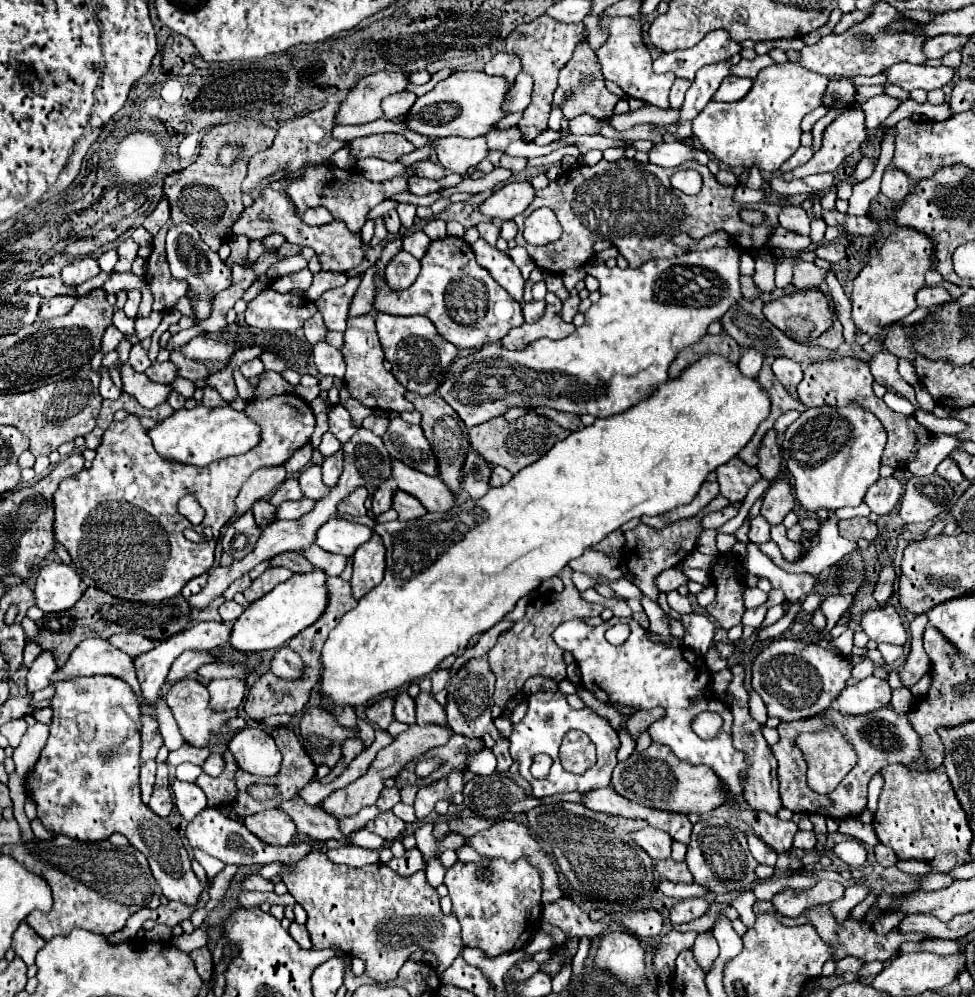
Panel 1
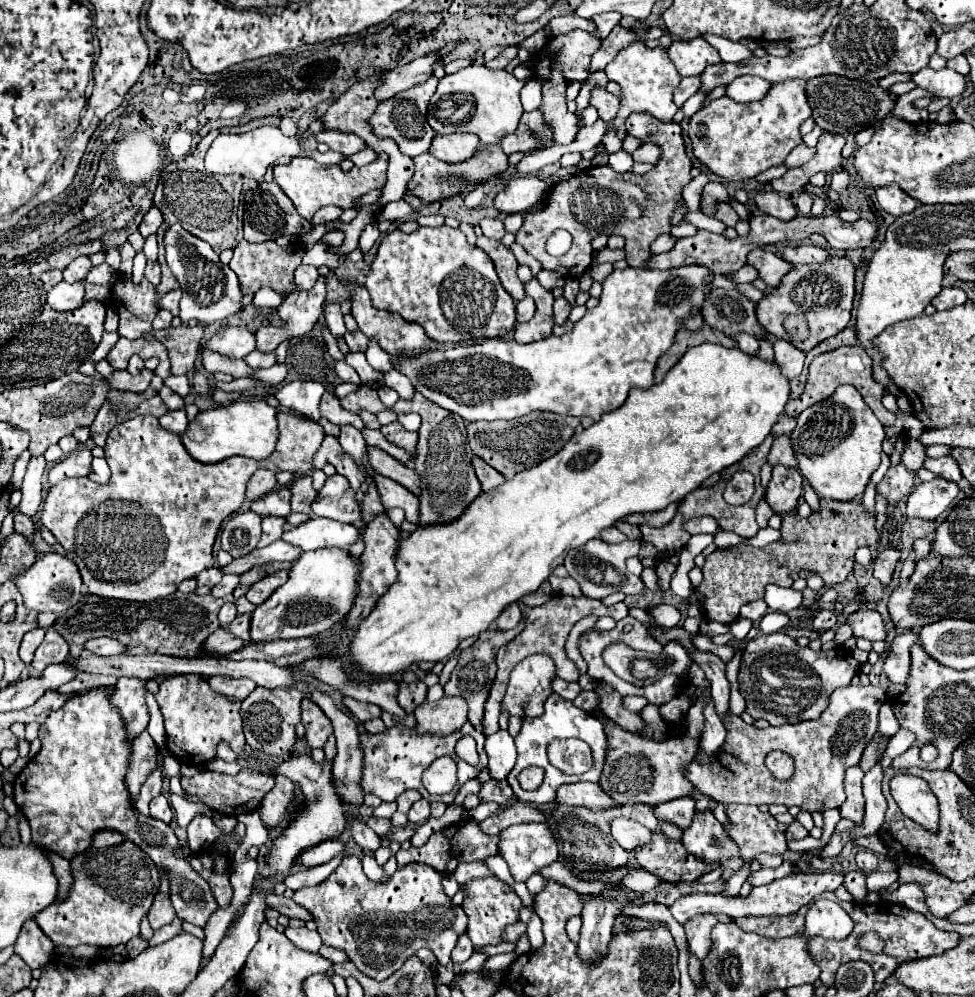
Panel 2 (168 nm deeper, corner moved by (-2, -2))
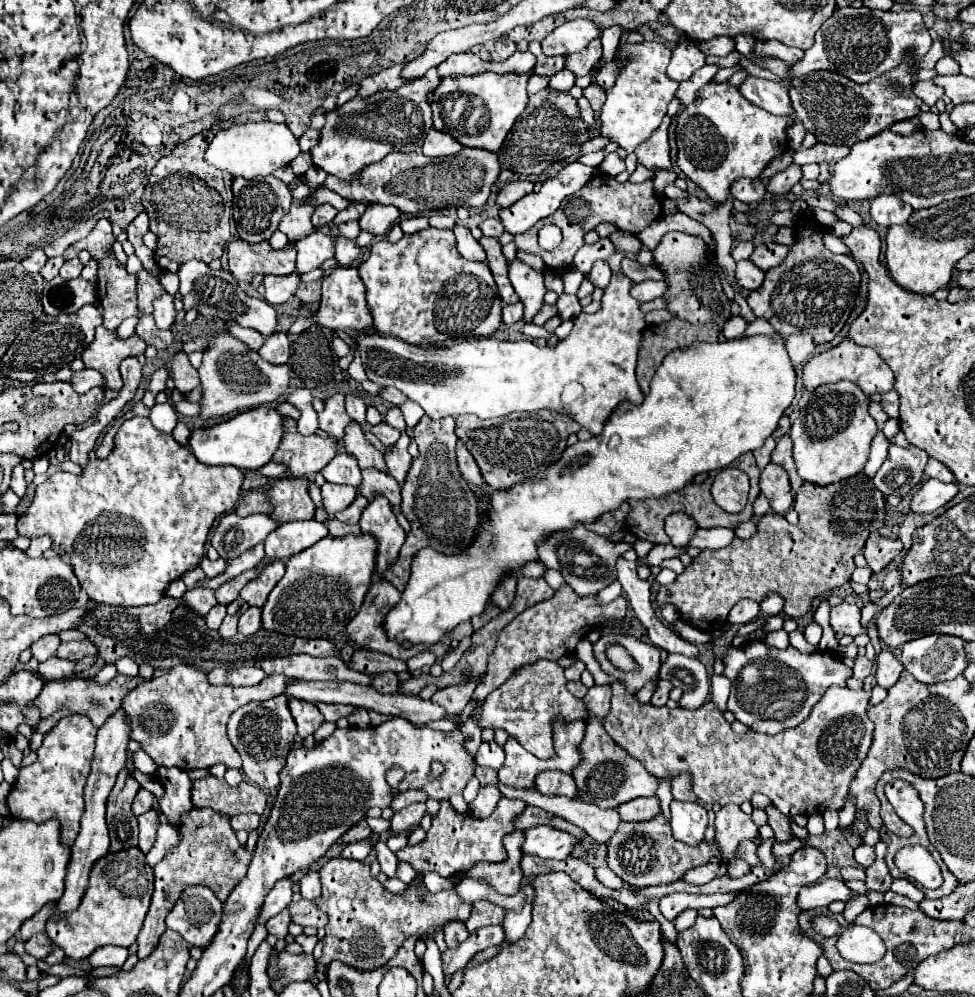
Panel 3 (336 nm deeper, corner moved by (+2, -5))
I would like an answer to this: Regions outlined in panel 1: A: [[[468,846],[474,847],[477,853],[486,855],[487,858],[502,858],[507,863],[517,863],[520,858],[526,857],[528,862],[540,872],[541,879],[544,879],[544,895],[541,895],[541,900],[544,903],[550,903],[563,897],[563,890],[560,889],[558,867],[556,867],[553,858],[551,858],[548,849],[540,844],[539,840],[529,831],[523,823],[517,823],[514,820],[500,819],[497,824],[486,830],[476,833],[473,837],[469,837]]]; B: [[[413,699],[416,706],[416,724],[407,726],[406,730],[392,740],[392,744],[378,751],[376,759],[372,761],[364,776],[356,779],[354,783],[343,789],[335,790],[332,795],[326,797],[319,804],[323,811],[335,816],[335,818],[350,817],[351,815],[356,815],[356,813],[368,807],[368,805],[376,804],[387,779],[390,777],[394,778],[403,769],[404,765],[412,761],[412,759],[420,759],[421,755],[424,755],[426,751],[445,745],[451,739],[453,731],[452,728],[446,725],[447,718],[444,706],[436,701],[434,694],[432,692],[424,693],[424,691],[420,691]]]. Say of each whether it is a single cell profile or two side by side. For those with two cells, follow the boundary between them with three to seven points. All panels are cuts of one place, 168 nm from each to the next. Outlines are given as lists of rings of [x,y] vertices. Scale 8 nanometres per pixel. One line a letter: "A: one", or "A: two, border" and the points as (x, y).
A: one
B: two, border (416, 724), (422, 725), (427, 722), (434, 722), (445, 725)

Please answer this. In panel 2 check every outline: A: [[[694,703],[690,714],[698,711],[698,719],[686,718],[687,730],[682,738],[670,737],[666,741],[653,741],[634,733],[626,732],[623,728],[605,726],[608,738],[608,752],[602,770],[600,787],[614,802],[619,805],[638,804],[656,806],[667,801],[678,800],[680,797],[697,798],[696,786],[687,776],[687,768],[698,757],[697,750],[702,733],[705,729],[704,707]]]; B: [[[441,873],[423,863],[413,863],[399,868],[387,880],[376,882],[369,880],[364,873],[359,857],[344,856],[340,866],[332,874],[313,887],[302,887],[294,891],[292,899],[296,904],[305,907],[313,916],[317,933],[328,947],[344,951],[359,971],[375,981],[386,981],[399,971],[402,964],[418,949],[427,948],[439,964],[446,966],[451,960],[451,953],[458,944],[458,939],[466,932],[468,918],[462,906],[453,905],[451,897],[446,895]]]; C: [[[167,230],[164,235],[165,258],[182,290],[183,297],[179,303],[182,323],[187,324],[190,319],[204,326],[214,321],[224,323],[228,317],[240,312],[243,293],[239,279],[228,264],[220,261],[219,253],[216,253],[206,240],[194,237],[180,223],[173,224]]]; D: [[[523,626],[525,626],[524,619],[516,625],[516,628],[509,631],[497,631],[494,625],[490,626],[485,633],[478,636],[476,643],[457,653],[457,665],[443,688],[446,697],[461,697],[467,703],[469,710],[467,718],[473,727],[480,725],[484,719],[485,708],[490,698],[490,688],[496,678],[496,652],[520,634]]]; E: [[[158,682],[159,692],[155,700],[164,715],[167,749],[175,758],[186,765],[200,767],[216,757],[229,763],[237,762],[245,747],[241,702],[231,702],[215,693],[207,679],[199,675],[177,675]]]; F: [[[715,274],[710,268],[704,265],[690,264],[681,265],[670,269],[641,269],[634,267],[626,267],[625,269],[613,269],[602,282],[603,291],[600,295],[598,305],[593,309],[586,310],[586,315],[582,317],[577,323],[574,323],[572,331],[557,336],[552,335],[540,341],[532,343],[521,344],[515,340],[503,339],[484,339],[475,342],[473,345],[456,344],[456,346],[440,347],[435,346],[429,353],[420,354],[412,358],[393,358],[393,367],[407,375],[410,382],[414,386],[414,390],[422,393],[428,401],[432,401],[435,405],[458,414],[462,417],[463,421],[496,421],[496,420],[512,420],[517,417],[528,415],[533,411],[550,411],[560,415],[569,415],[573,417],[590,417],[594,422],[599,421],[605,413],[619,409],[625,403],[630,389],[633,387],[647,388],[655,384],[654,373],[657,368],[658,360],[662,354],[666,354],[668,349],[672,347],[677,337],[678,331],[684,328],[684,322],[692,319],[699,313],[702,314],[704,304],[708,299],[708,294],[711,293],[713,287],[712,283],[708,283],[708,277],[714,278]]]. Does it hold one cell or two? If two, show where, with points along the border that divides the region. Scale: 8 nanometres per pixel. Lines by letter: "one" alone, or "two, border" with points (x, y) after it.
A: one
B: one
C: one
D: one
E: two, border (237, 755), (224, 741), (221, 741), (215, 748), (216, 756)
F: one

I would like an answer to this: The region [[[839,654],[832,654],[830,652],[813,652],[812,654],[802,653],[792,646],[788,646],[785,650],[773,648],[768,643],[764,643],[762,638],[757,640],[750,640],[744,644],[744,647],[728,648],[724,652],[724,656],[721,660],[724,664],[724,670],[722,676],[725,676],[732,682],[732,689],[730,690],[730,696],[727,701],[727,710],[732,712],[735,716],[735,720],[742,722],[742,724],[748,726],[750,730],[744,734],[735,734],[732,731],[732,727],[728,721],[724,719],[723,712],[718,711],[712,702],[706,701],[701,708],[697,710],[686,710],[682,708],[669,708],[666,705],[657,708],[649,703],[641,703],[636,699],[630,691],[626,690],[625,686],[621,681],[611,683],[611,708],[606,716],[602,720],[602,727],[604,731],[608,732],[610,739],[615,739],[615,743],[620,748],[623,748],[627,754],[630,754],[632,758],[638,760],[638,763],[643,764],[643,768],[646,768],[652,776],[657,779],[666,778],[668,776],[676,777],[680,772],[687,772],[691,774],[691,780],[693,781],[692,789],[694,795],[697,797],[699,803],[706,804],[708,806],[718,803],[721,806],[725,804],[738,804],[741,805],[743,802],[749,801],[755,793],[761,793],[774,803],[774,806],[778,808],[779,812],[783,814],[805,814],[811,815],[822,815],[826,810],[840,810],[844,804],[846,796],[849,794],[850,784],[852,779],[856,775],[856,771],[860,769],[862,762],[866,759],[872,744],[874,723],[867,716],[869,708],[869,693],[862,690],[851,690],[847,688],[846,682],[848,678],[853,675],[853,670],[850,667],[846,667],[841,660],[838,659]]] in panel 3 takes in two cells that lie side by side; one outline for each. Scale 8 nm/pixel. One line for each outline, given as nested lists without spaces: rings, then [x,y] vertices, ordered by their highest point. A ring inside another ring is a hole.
[[[762,638],[750,640],[741,648],[732,646],[721,657],[724,664],[722,676],[732,682],[726,708],[734,714],[735,720],[756,732],[775,736],[783,730],[796,728],[808,719],[814,704],[819,698],[822,698],[828,688],[835,685],[844,687],[848,678],[853,676],[853,670],[850,667],[847,668],[838,658],[839,654],[820,652],[819,650],[812,654],[802,653],[790,645],[785,650],[780,650],[764,643]]]
[[[621,681],[611,683],[611,708],[606,716],[602,720],[602,727],[604,731],[608,732],[610,739],[615,739],[615,743],[618,744],[620,748],[623,748],[627,754],[630,754],[632,758],[638,760],[638,763],[643,764],[643,768],[646,768],[652,776],[657,777],[657,779],[666,778],[668,776],[676,777],[680,772],[687,772],[691,774],[691,780],[693,781],[692,789],[694,795],[697,797],[699,803],[706,804],[708,806],[718,803],[721,806],[725,804],[738,804],[741,805],[743,802],[749,801],[755,793],[761,793],[774,803],[774,806],[778,808],[779,812],[783,814],[805,814],[807,816],[811,815],[822,815],[826,810],[840,810],[844,804],[846,796],[849,794],[850,784],[852,779],[856,775],[856,771],[860,769],[862,762],[866,759],[868,752],[870,750],[870,745],[872,744],[874,723],[867,716],[867,711],[869,708],[869,693],[862,690],[851,690],[847,686],[840,687],[834,686],[828,688],[822,698],[816,701],[814,704],[807,720],[800,723],[796,728],[789,728],[779,732],[775,736],[770,736],[769,734],[763,734],[756,732],[755,730],[749,730],[744,734],[735,734],[732,731],[732,727],[728,721],[724,719],[723,712],[718,711],[712,702],[706,701],[701,708],[697,710],[686,710],[682,708],[669,708],[666,705],[657,708],[649,703],[641,703],[636,699],[630,691],[626,690],[625,686]]]

